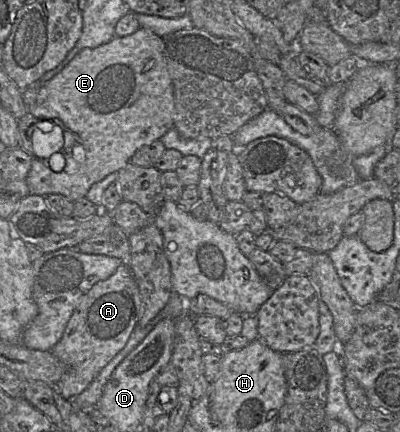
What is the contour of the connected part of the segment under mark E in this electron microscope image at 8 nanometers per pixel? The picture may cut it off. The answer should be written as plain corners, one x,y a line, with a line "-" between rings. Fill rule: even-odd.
140,27
131,35
115,36
98,47
82,49
58,74
40,85
35,103
28,106
28,111
34,117
52,120
62,127
66,138
62,147
65,157
62,171
52,171
47,159
32,155
31,168
26,178
30,194
43,197
60,194
72,202
84,198
94,183
124,168
138,149
150,145
173,128
174,108
174,87
164,57
162,37
-
76,141
85,150
83,163
78,163
73,158
71,144

